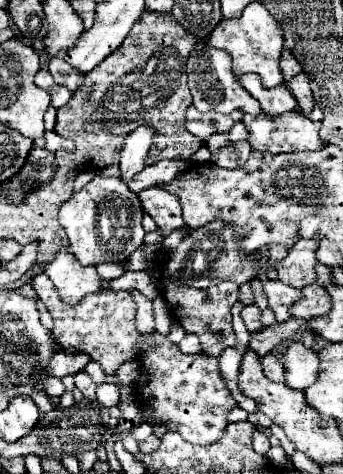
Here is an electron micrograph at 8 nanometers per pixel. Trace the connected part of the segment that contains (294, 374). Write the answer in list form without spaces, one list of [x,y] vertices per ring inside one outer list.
[[[292,342],[284,348],[284,370],[286,370],[286,384],[304,390],[320,372],[320,360],[318,354],[306,348],[302,342]]]

